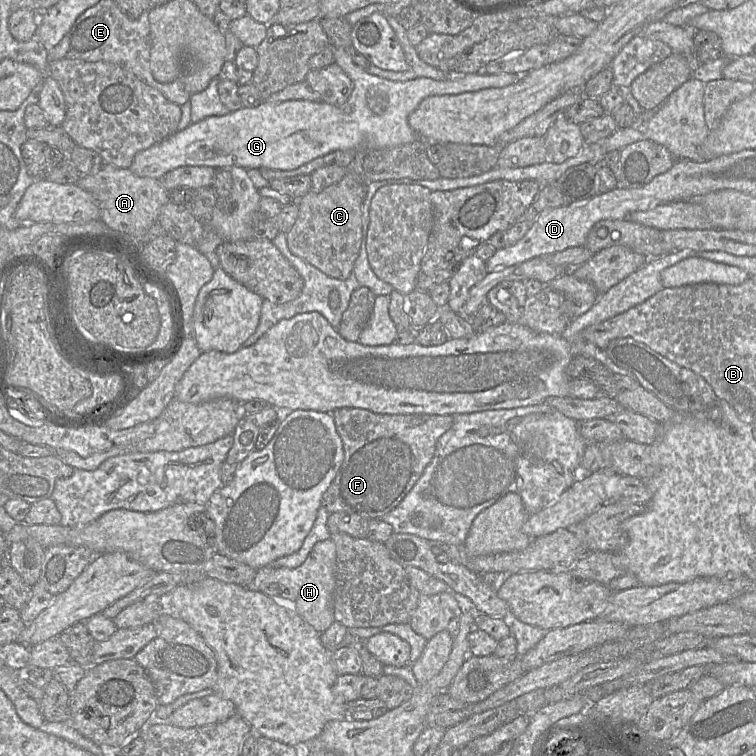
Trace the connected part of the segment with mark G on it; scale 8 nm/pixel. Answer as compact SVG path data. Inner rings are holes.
M344 47L333 48L333 51L335 63L354 84L352 94L344 105L334 106L309 100L262 101L255 108L243 107L224 116L207 117L138 152L129 167L130 171L139 177L161 179L181 166L292 170L337 150L364 148L368 151L396 147L420 139L410 127L408 118L426 97L502 88L518 82L527 74L469 73L446 80L420 77L397 82L368 73L354 63Z

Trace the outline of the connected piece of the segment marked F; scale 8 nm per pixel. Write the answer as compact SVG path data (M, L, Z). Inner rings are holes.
M341 408L331 413L344 447L344 461L323 496L322 505L330 512L359 514L368 520L381 519L404 499L434 457L439 438L453 423L453 415L378 414L362 408Z

